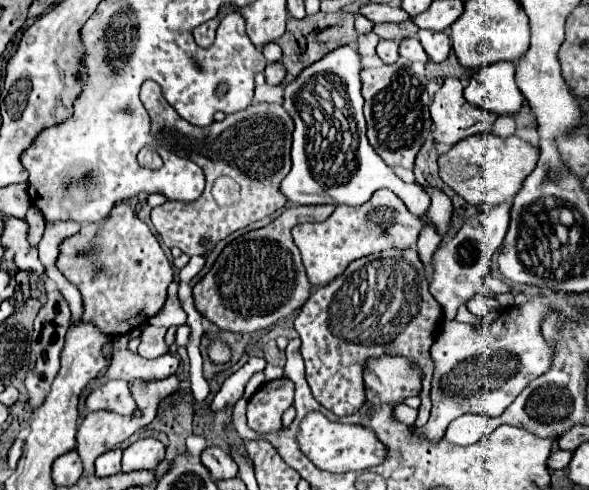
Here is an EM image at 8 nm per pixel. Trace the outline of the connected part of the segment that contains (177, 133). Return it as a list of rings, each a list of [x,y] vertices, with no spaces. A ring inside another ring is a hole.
[[[146,80],[140,90],[140,100],[148,110],[152,128],[150,134],[156,142],[192,162],[200,164],[206,176],[204,194],[194,202],[164,202],[152,208],[152,224],[168,248],[180,248],[184,254],[202,254],[200,240],[208,238],[210,246],[228,234],[246,228],[248,224],[270,216],[274,210],[286,204],[280,196],[280,180],[290,172],[290,146],[292,146],[292,118],[280,104],[252,104],[246,110],[226,116],[222,122],[214,122],[206,128],[188,124],[162,96],[160,86],[154,80]],[[218,176],[234,178],[242,188],[242,198],[234,206],[218,206],[212,200],[212,184]]]

